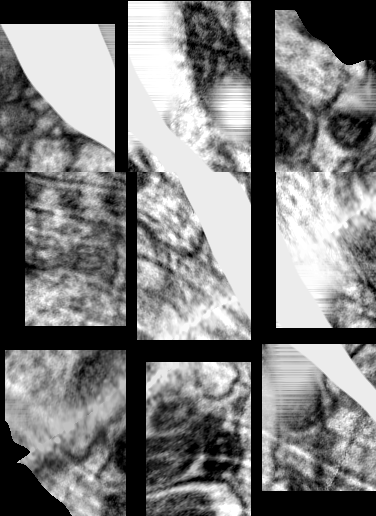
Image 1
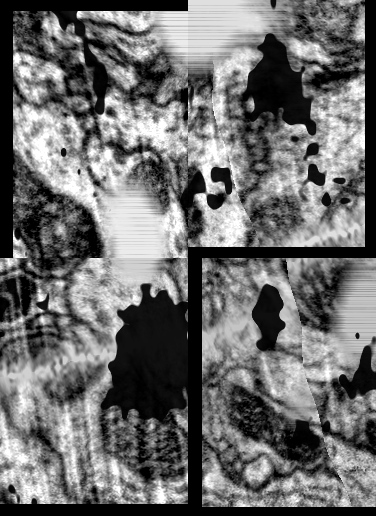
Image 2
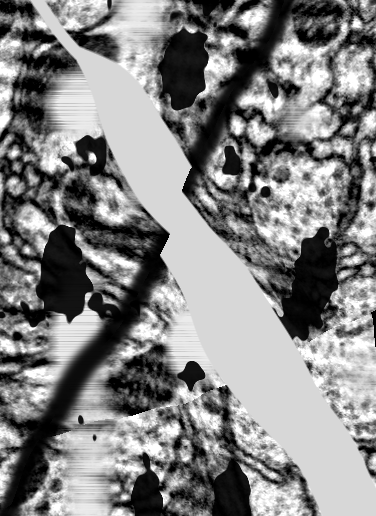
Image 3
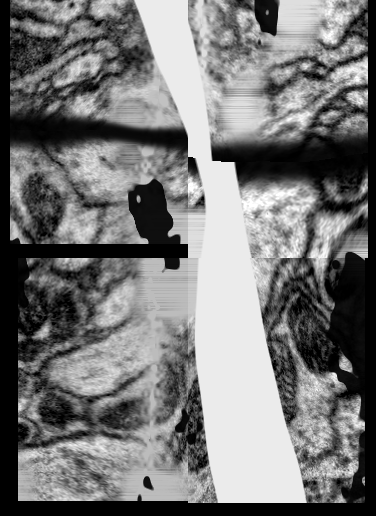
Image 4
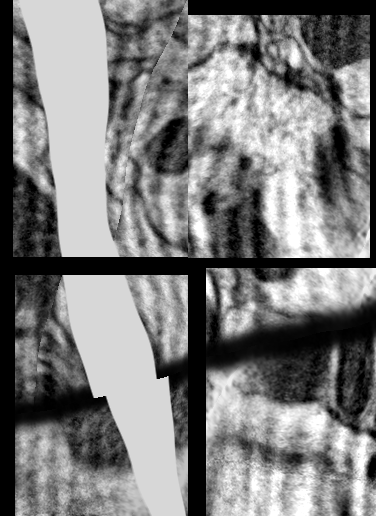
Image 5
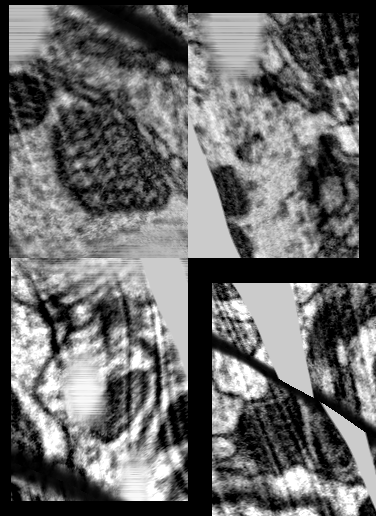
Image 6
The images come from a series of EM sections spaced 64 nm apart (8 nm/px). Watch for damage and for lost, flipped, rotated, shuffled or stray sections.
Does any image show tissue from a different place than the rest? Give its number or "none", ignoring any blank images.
3

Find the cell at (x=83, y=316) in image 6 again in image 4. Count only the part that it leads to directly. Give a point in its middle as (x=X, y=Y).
(x=327, y=117)

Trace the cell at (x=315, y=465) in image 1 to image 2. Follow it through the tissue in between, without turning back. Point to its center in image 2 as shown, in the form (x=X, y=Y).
(x=345, y=407)

